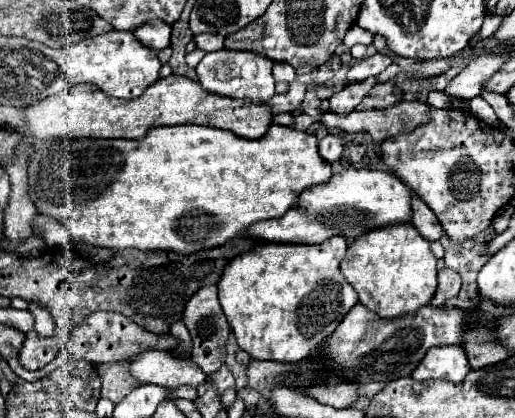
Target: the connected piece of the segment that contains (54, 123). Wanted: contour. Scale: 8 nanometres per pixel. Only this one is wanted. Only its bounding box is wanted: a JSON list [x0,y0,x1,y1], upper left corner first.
[26,76,272,140]

